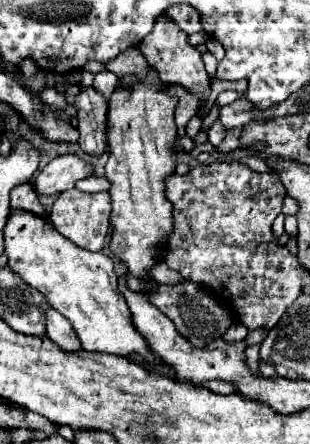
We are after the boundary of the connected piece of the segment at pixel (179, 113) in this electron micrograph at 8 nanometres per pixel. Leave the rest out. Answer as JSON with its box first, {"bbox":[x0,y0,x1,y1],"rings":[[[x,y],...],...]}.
{"bbox":[176,94,200,136],"rings":[[[186,94],[180,98],[180,104],[176,106],[176,124],[178,124],[178,133],[183,136],[186,134],[185,128],[190,118],[196,116],[196,110],[200,110],[200,98],[196,94]]]}

